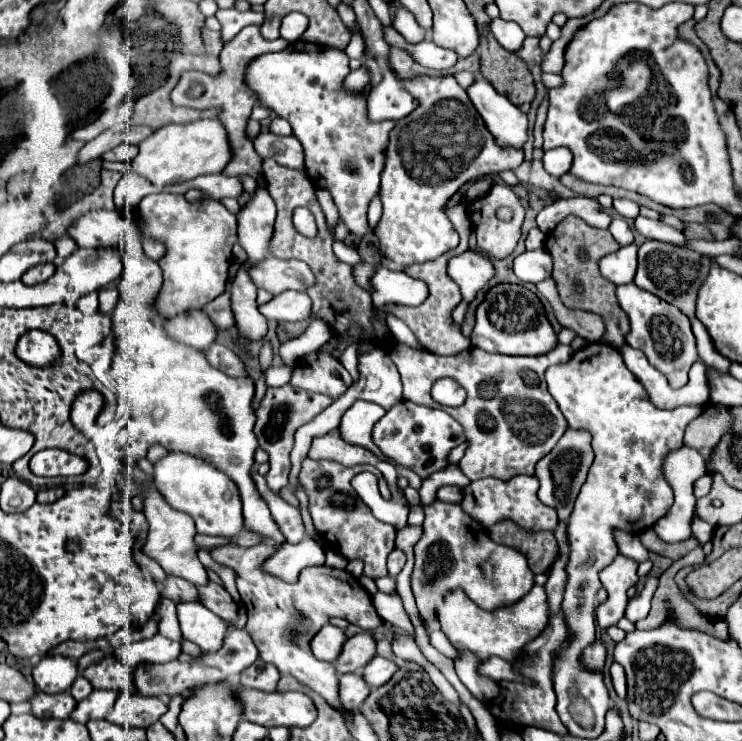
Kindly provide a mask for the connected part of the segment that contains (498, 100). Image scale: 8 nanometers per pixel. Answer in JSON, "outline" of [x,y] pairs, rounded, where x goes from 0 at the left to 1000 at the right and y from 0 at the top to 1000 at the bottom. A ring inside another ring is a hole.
{"outline":[[[647,100],[631,119],[631,130],[674,197],[690,197],[695,202],[706,200],[712,189],[712,162],[698,143],[671,127]]]}

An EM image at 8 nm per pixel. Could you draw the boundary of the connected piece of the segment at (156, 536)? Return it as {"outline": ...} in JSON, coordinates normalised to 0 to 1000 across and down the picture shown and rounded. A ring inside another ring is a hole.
{"outline":[[[208,656],[202,659],[194,659],[194,694],[197,694],[197,702],[202,707],[202,718],[199,718],[199,729],[197,734],[191,737],[191,745],[199,748],[199,753],[208,753],[224,775],[232,775],[232,777],[240,777],[240,780],[248,780],[264,791],[275,791],[275,785],[280,785],[280,775],[272,764],[272,758],[267,756],[264,750],[264,731],[261,731],[261,723],[264,723],[264,713],[261,713],[261,704],[253,694],[248,691],[240,691],[235,688],[221,672],[216,664],[208,661]]]}

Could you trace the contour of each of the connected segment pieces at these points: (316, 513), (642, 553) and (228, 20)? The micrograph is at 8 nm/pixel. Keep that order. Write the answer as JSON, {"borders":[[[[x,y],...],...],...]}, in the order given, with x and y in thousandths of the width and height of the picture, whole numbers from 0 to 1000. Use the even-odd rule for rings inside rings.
{"borders":[[[[412,618],[407,623],[407,637],[404,637],[404,650],[410,656],[410,664],[415,667],[415,677],[418,677],[418,694],[423,702],[423,710],[429,710],[429,718],[437,723],[437,729],[442,731],[442,737],[458,748],[464,748],[469,756],[477,753],[488,753],[491,756],[491,775],[499,780],[509,780],[509,777],[523,777],[520,769],[520,753],[523,748],[531,742],[531,726],[534,726],[534,713],[526,707],[518,707],[512,702],[504,699],[504,694],[499,691],[499,686],[485,675],[485,669],[474,661],[472,648],[482,640],[482,637],[504,637],[512,648],[512,661],[518,672],[526,672],[526,659],[518,648],[518,642],[496,626],[485,626],[485,629],[458,629],[456,623],[423,623],[418,618]]],[[[830,715],[830,734],[836,737],[836,745],[846,753],[854,753],[857,758],[873,756],[873,742],[865,737],[857,721],[844,721],[841,715]]],[[[294,13],[291,16],[291,24],[296,27],[299,32],[299,40],[296,40],[296,49],[299,49],[299,57],[310,57],[329,35],[337,32],[353,34],[356,30],[356,18],[349,16],[321,16],[321,13]]]]}

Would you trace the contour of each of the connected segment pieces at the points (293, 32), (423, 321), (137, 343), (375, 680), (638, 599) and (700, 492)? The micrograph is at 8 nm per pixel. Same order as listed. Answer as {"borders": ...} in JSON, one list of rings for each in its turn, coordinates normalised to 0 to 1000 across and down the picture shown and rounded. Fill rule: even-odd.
{"borders":[[[[394,16],[380,27],[380,35],[377,35],[377,49],[388,57],[396,57],[403,54],[414,39],[416,32],[415,24],[402,16]]],[[[620,275],[612,278],[612,281],[601,281],[601,289],[604,289],[604,294],[609,297],[609,302],[612,302],[612,308],[615,308],[615,313],[619,316],[620,329],[613,336],[601,340],[584,352],[577,352],[570,356],[555,356],[555,359],[550,359],[550,364],[547,364],[547,370],[553,370],[555,375],[566,375],[566,378],[571,378],[571,381],[577,383],[580,399],[577,399],[566,413],[561,413],[561,416],[553,416],[553,413],[518,413],[518,416],[512,416],[515,429],[520,429],[523,421],[531,421],[539,432],[544,432],[544,435],[553,440],[553,445],[555,445],[561,453],[569,453],[569,467],[571,467],[574,472],[582,472],[585,478],[596,478],[596,480],[617,478],[617,475],[633,470],[633,456],[628,456],[628,453],[623,451],[620,440],[612,437],[612,432],[609,432],[609,418],[620,410],[623,397],[620,397],[620,389],[604,375],[601,364],[602,356],[609,345],[623,343],[625,337],[631,337],[631,318],[633,318],[633,308],[636,308],[636,305],[633,305],[633,294],[631,294],[631,289],[628,289],[628,281],[620,278]]],[[[121,283],[108,297],[102,297],[94,308],[94,318],[102,324],[102,329],[108,335],[156,335],[156,337],[164,337],[164,356],[167,356],[167,364],[164,364],[164,372],[159,381],[162,408],[159,408],[154,426],[151,426],[154,451],[156,451],[156,478],[151,483],[151,497],[146,502],[151,521],[159,532],[156,564],[154,564],[154,570],[148,570],[143,575],[106,572],[102,570],[102,563],[106,559],[102,559],[102,553],[100,555],[97,549],[94,567],[111,586],[129,594],[132,605],[137,605],[137,599],[143,599],[143,607],[151,615],[156,615],[173,634],[183,632],[186,621],[197,615],[197,610],[205,599],[216,599],[226,607],[259,613],[264,618],[283,623],[294,634],[305,637],[305,642],[310,642],[315,648],[315,653],[321,656],[323,669],[326,669],[326,686],[329,686],[329,713],[334,718],[350,721],[358,729],[367,729],[369,737],[380,737],[385,731],[385,726],[380,723],[375,707],[369,704],[369,699],[361,688],[361,680],[348,667],[348,661],[340,650],[340,642],[337,642],[337,634],[342,629],[342,610],[348,605],[345,586],[340,580],[342,567],[345,567],[345,561],[340,556],[342,513],[340,510],[310,510],[302,502],[283,494],[278,486],[278,478],[272,472],[264,472],[259,467],[245,467],[245,462],[226,456],[226,451],[221,445],[224,429],[208,413],[210,394],[216,394],[216,386],[218,386],[218,364],[216,364],[213,354],[202,351],[194,343],[191,329],[189,329],[189,310],[183,310],[183,308],[186,305],[178,305],[178,300],[159,283],[154,283],[154,286]]],[[[504,885],[493,896],[493,901],[488,904],[488,912],[501,928],[509,928],[518,920],[523,920],[534,910],[534,904],[536,904],[536,896],[531,891],[523,891],[523,888],[515,888],[515,885]]],[[[876,775],[871,780],[871,788],[868,788],[865,799],[860,799],[854,807],[846,810],[844,834],[849,839],[857,839],[857,837],[865,837],[865,834],[873,831],[873,826],[876,826],[876,810],[879,810],[879,802],[881,802],[884,794],[887,794],[887,780]]],[[[951,640],[951,642],[941,645],[941,648],[935,650],[935,667],[938,667],[938,672],[951,669],[951,667],[954,667],[954,661],[957,661],[957,653],[960,653],[960,642],[957,642],[957,640]]]]}

